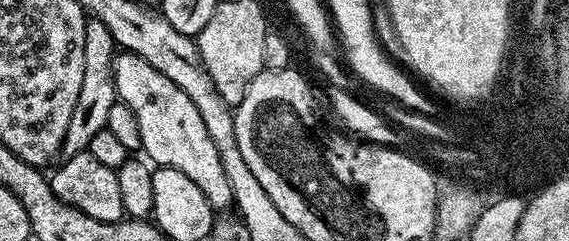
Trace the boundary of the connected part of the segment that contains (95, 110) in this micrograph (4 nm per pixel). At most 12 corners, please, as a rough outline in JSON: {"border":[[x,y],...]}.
{"border":[[85,25],[85,77],[63,159],[86,151],[117,101],[113,33]]}

